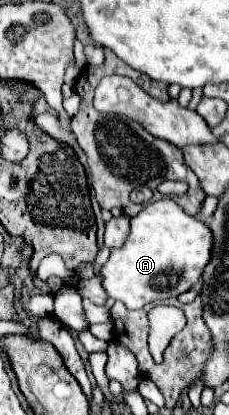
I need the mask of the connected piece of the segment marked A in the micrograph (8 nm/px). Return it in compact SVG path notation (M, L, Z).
M171 198L147 204L131 218L131 230L123 246L113 248L101 268L103 288L109 298L123 302L129 310L167 300L187 292L211 258L211 230L207 224L185 214Z

